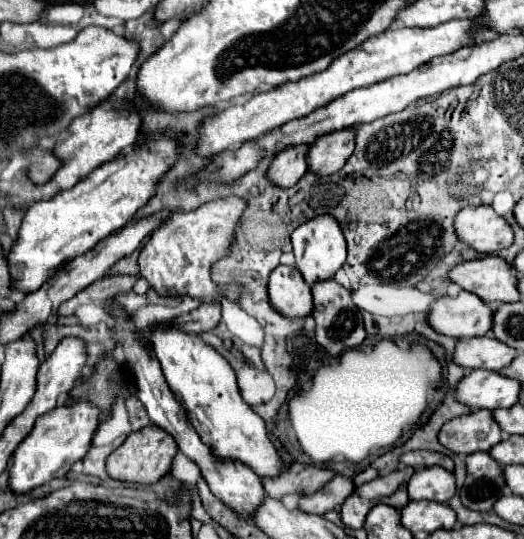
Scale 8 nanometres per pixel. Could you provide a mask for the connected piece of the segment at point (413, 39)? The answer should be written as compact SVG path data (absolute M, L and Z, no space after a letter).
M449 20L435 28L389 28L387 32L369 38L355 50L335 58L331 66L323 72L311 74L297 82L285 82L269 92L251 96L243 104L219 110L215 116L207 118L199 128L199 154L211 156L229 148L237 148L247 140L257 140L263 132L275 130L297 118L305 118L311 110L327 106L327 102L347 94L349 90L371 86L375 82L383 82L399 74L409 74L411 70L427 64L431 58L451 54L463 46L473 46L487 38L491 38L491 32L487 28L477 26L473 20Z

